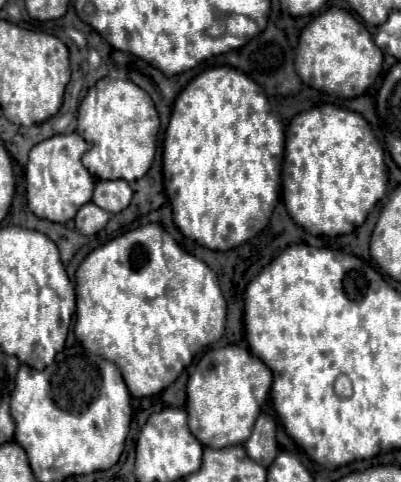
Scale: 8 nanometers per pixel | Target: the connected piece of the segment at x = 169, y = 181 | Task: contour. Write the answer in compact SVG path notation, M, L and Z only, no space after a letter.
M222 65L200 73L176 97L164 139L164 185L178 229L198 245L228 251L260 233L272 215L280 189L284 127L270 113L262 87L234 67Z

